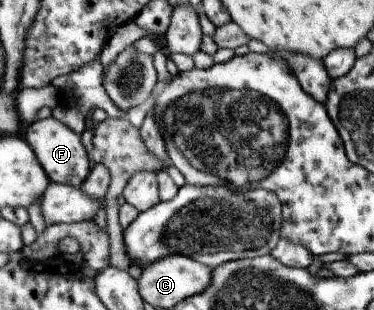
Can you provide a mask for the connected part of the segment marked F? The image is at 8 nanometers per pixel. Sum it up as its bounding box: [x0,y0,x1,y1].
[24,116,94,188]

